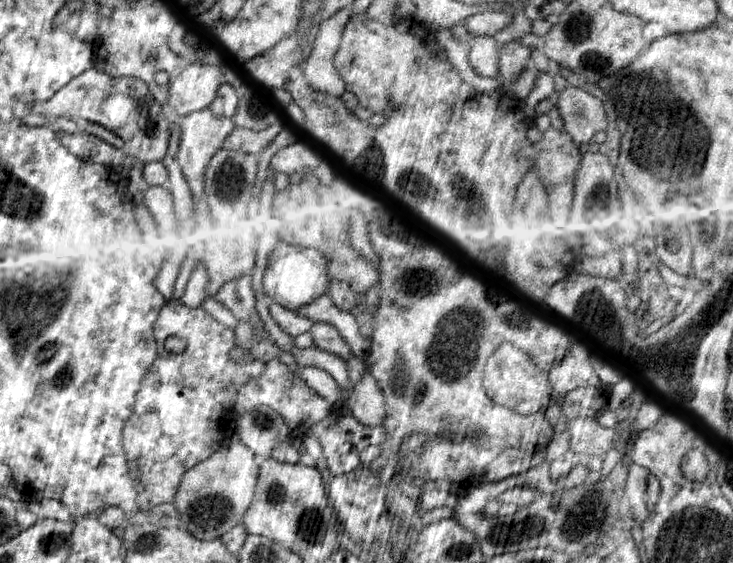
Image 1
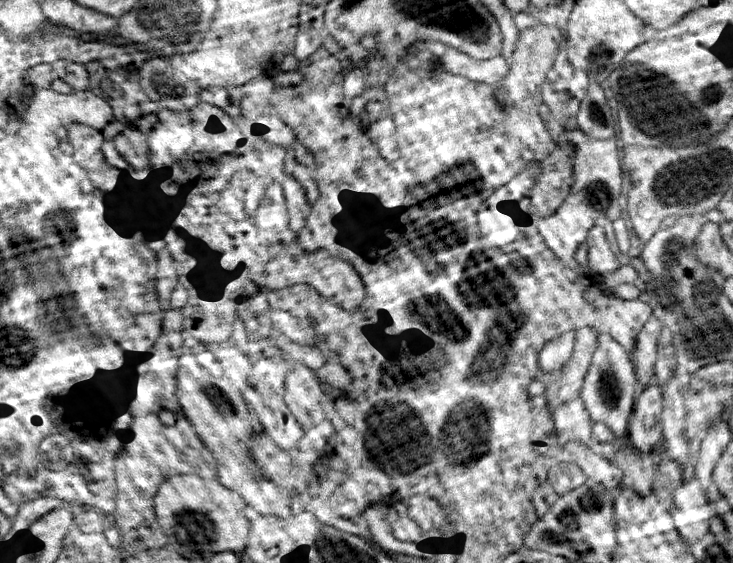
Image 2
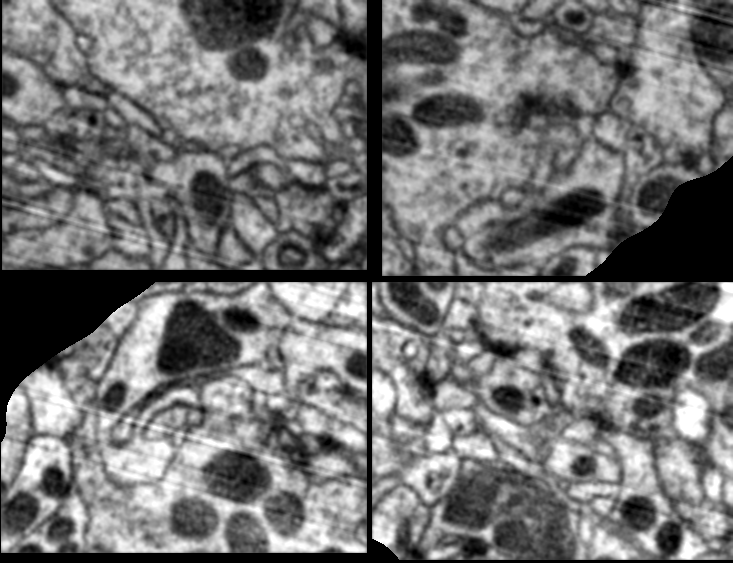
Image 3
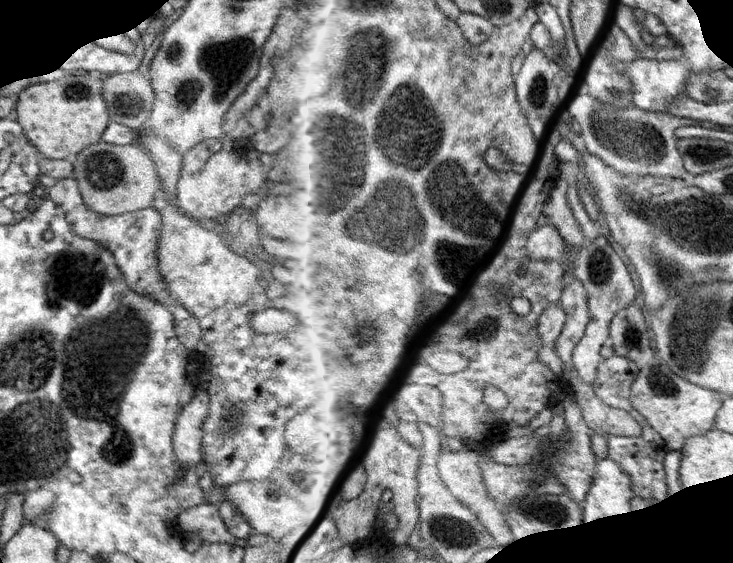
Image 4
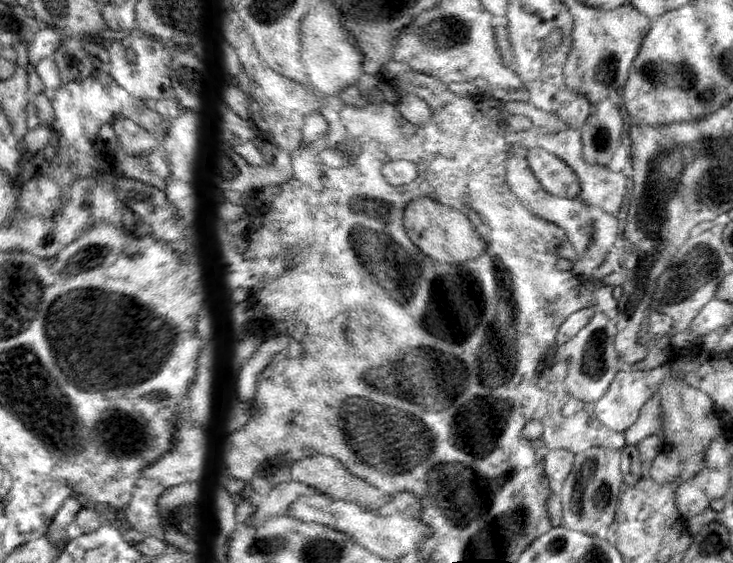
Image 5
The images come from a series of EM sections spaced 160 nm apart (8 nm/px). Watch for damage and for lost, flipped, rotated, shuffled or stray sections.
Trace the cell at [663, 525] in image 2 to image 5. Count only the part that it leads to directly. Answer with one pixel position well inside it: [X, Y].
[653, 538]

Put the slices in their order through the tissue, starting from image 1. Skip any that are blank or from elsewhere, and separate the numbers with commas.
1, 3, 2, 4, 5

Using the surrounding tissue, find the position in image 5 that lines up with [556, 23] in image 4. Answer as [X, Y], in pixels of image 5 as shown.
[639, 417]

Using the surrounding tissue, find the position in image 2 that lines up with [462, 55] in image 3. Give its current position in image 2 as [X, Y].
[371, 186]

